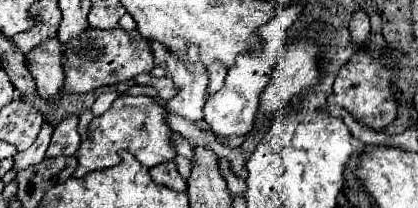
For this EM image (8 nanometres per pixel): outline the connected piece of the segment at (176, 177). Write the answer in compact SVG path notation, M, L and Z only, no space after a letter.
M165 162L163 166L153 166L149 170L151 178L163 186L169 186L171 190L177 192L187 192L187 180L181 178L181 174L177 172L177 164L175 162Z

